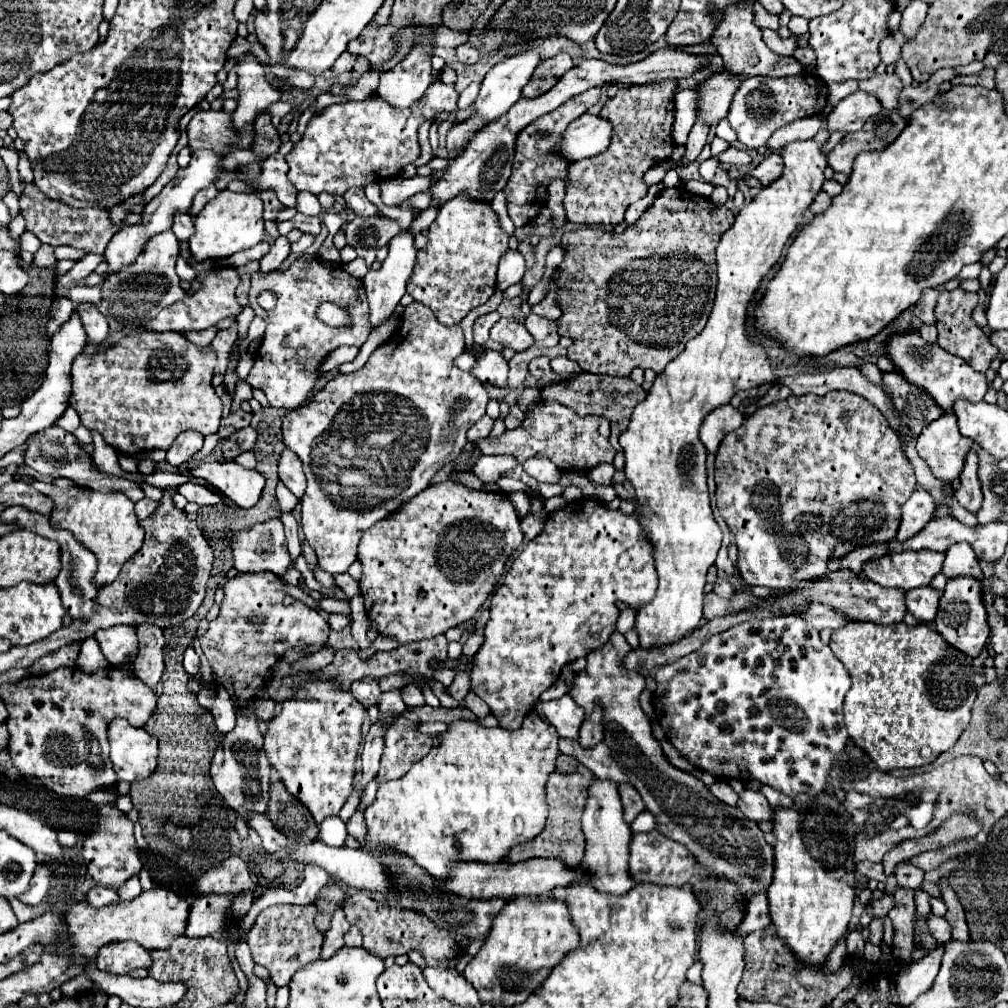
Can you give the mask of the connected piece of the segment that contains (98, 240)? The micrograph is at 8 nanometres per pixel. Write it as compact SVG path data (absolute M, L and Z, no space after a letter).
M22 183L22 185L24 185L24 191L20 195L20 211L26 219L26 229L32 231L42 243L48 243L52 247L70 245L86 253L102 255L106 249L106 243L122 227L122 223L112 225L108 219L108 211L102 207L86 207L86 209L66 207L64 203L58 203L42 195L42 191L34 183Z

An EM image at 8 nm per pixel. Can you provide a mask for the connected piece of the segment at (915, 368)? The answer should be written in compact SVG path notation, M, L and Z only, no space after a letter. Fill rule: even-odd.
M910 331L910 335L892 335L886 343L886 355L892 359L892 363L908 383L914 383L916 387L922 387L926 393L930 393L938 403L938 407L942 407L944 411L950 411L956 399L968 399L972 403L984 399L988 389L984 373L974 371L972 367L968 367L964 359L954 357L952 353L944 351L940 345L930 345L928 359L920 361L916 349L922 349L924 345L926 341L920 337L918 331Z

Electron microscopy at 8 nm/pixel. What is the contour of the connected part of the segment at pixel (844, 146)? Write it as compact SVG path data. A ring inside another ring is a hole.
M882 109L878 115L874 115L874 119L868 119L860 131L848 133L840 139L840 143L828 153L828 165L836 173L850 175L858 153L884 149L900 135L904 127L906 119L902 119L898 111Z

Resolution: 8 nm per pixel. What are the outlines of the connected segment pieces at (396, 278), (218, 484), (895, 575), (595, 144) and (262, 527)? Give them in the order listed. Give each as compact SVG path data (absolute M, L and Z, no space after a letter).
M404 229L394 239L390 239L388 257L382 261L382 267L378 271L368 271L366 277L362 279L366 295L368 295L368 303L370 303L370 323L372 323L372 327L376 327L384 319L388 319L392 315L392 311L394 311L394 315L402 313L402 305L398 305L398 301L406 293L406 281L412 275L412 269L414 269L414 263L416 263L416 253L418 253L418 249L414 245L414 233L410 229Z
M230 461L200 463L192 471L188 471L186 479L178 475L178 483L188 481L190 477L200 477L208 481L210 485L214 485L220 493L224 493L230 501L234 501L242 509L254 507L264 489L264 477L258 471L240 467Z
M896 551L864 563L864 575L882 587L916 589L930 585L942 563L944 553L938 551Z
M582 115L582 119L576 119L576 123L570 123L570 127L564 131L562 147L558 149L568 161L580 161L586 157L594 157L610 145L612 127L606 123L606 119L598 115Z
M280 519L260 523L248 531L238 531L232 541L232 551L234 567L242 573L272 571L284 575L292 565Z

